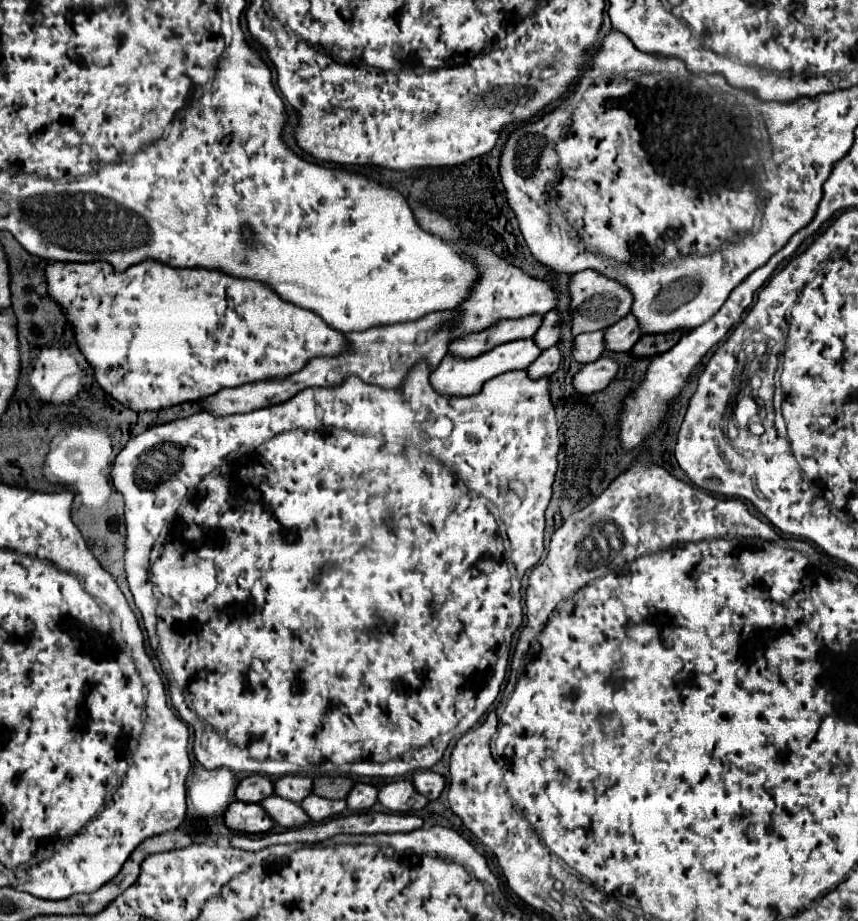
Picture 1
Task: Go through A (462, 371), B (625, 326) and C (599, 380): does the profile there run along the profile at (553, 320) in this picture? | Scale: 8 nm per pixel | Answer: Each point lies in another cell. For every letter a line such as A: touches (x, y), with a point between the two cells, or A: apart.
A: touches (537, 345)
B: apart
C: apart

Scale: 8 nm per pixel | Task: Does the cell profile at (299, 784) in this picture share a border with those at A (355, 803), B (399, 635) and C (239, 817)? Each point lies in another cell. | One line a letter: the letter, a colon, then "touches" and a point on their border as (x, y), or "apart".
A: apart
B: touches (294, 774)
C: apart

